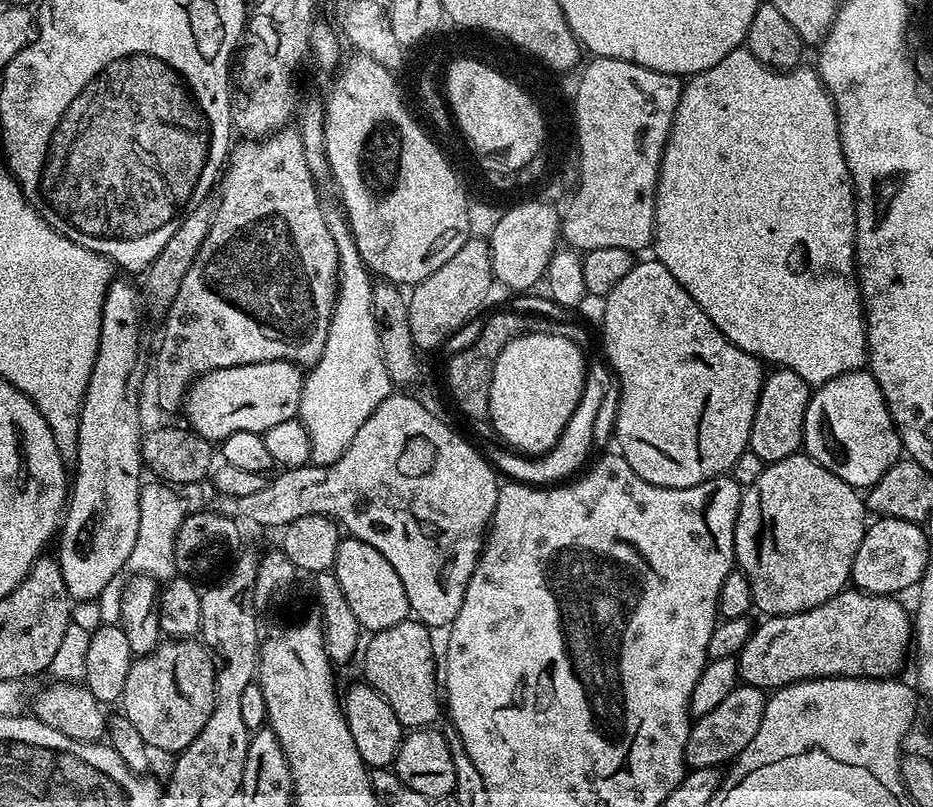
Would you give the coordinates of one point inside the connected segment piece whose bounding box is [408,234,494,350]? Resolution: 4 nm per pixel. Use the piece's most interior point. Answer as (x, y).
(444, 301)

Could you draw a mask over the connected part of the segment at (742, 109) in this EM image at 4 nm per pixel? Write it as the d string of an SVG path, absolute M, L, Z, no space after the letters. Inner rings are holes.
M741 46L735 48L730 54L726 54L726 58L722 58L722 62L718 62L718 66L710 66L710 70L696 73L681 87L678 110L674 114L672 129L664 147L664 157L660 159L660 177L656 183L655 248L655 259L660 260L662 266L666 266L666 270L670 270L670 274L674 274L674 278L678 278L678 282L686 290L686 294L690 294L690 298L694 298L694 302L698 302L698 306L702 306L702 310L708 315L710 322L714 322L714 326L718 326L718 330L722 335L734 346L746 350L746 354L756 356L761 362L767 362L769 365L772 363L772 366L788 368L794 374L798 374L810 386L825 384L842 374L858 372L865 367L868 358L868 325L864 322L860 303L860 286L856 283L856 192L852 189L852 175L846 166L846 158L842 152L838 117L836 117L836 101L832 99L828 89L820 81L820 74L815 67L801 66L787 72L778 72L775 68L768 68L758 58L754 58L754 54L749 52L747 47Z

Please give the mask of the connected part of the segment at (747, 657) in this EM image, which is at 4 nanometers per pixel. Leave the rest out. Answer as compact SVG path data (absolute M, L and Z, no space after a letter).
M845 590L805 612L789 616L769 616L752 629L746 646L738 657L743 683L775 690L799 680L817 680L823 676L866 676L870 680L886 680L901 675L900 667L910 656L913 617L892 596L872 596L859 590Z

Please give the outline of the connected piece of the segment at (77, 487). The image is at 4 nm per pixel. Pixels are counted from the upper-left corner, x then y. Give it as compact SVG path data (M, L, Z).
M120 278L113 279L108 293L106 294L106 302L102 308L102 326L100 327L100 341L98 342L98 354L94 358L94 370L90 374L90 382L86 386L86 394L84 401L80 407L80 421L78 422L78 446L76 447L76 459L74 461L74 479L70 484L70 495L66 501L66 511L62 517L62 527L58 532L58 544L60 540L60 552L58 551L58 559L60 561L60 569L62 570L62 578L66 582L66 590L73 601L80 600L95 601L102 594L102 590L106 590L106 586L110 581L117 579L125 571L128 559L130 558L130 550L134 550L134 538L138 538L138 498L140 497L140 485L142 477L140 477L140 468L142 469L142 457L140 454L140 446L142 443L142 431L140 432L140 308L142 312L142 296L132 284Z

